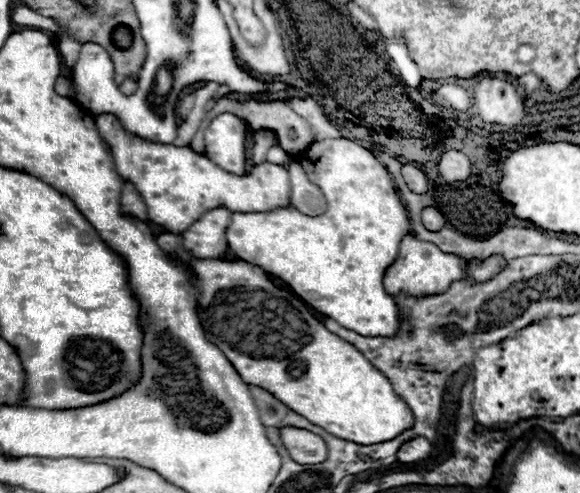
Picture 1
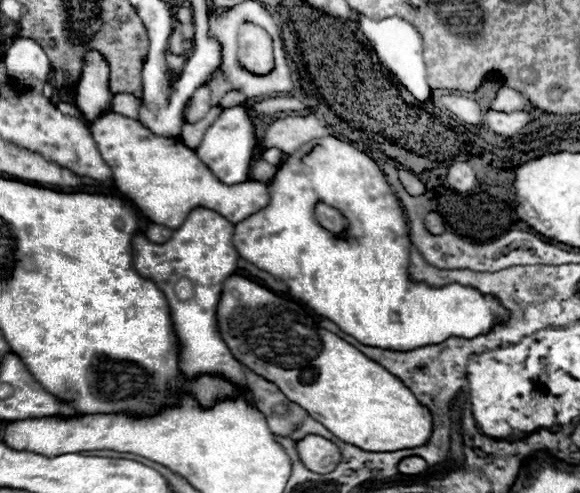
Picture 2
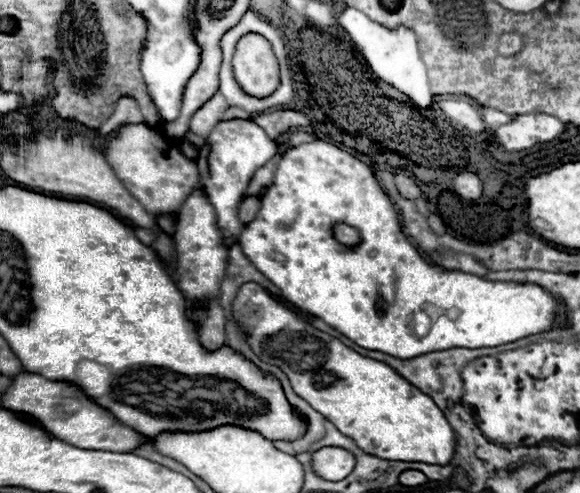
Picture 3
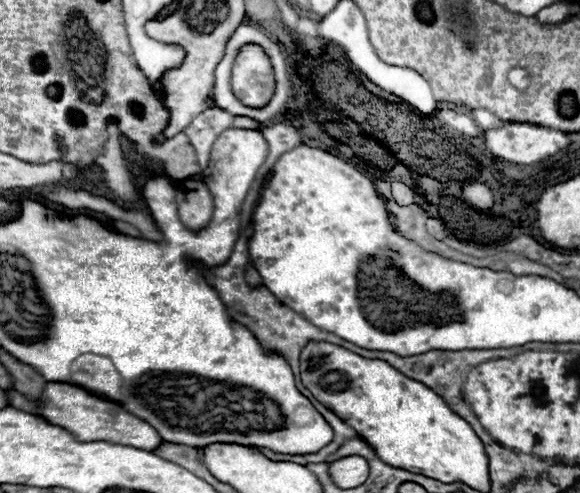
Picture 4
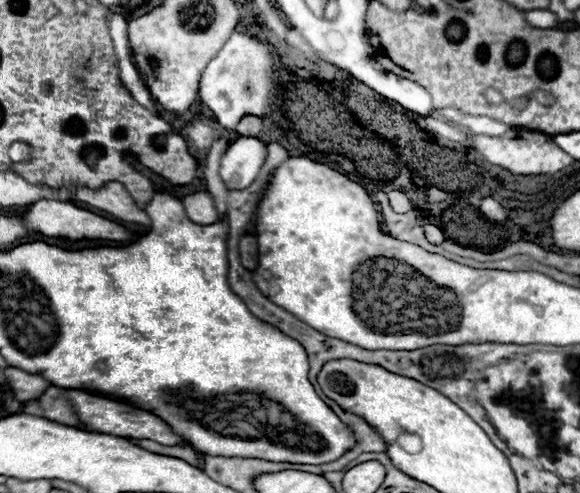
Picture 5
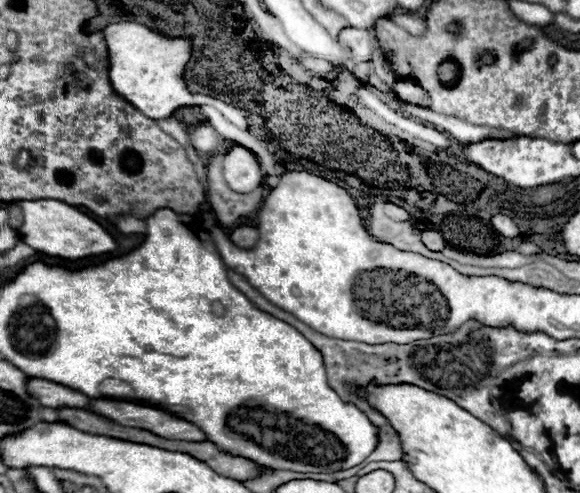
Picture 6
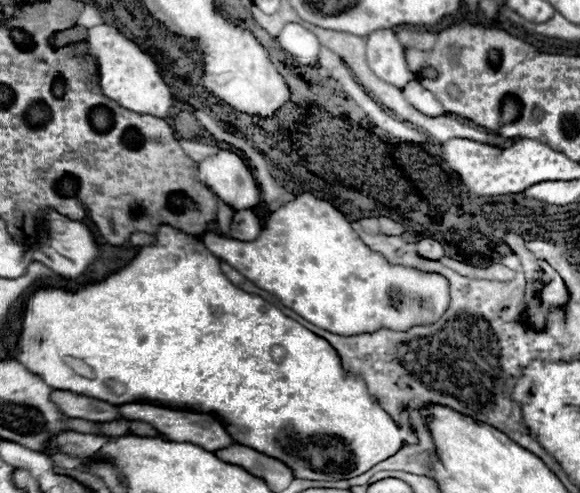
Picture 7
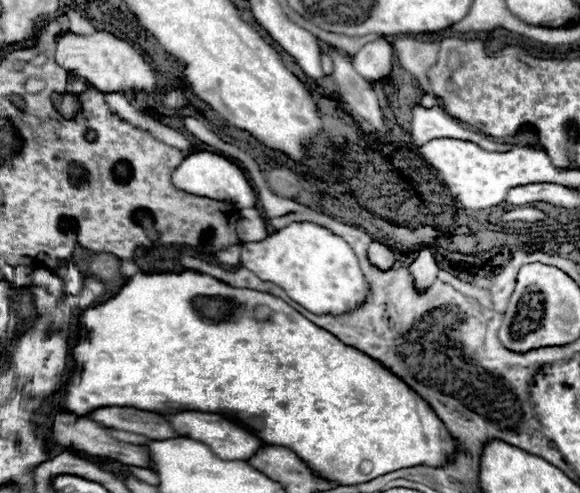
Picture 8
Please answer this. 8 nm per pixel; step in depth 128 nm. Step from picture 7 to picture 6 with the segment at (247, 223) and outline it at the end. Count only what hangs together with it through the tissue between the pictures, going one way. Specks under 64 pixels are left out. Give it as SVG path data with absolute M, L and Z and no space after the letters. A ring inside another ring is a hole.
M240 226L230 232L230 240L240 248L254 248L254 244L258 240L258 230L250 228L250 226Z

